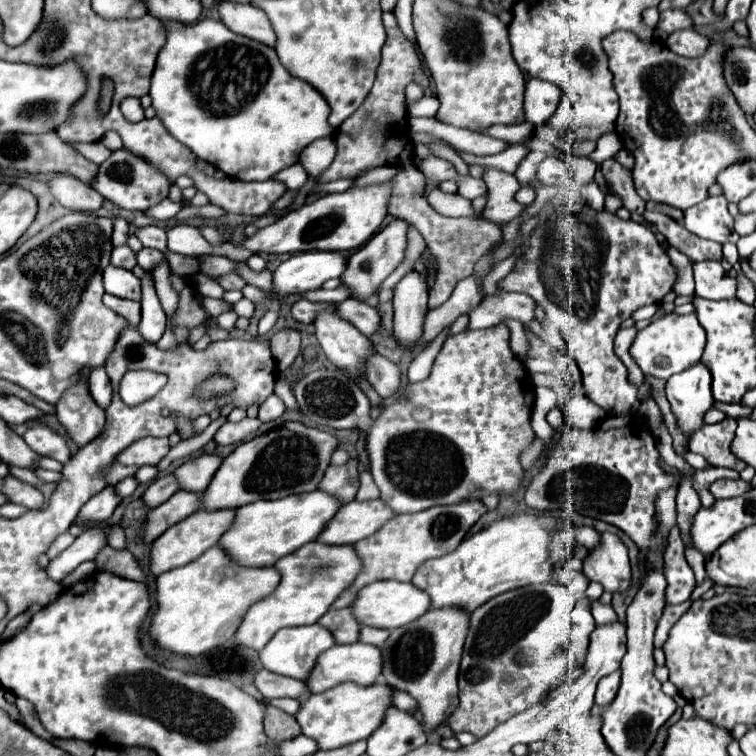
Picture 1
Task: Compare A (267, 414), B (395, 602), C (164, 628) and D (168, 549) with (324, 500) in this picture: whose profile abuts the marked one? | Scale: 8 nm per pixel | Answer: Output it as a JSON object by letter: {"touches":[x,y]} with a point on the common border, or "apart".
{"A":"apart","B":"apart","C":{"touches":[238,562]},"D":{"touches":[229,527]}}

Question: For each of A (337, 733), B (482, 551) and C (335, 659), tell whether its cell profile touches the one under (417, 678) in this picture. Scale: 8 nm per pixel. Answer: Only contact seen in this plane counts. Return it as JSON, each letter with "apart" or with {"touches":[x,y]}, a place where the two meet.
{"A":{"touches":[389,684]},"B":{"touches":[452,606]},"C":{"touches":[381,663]}}

